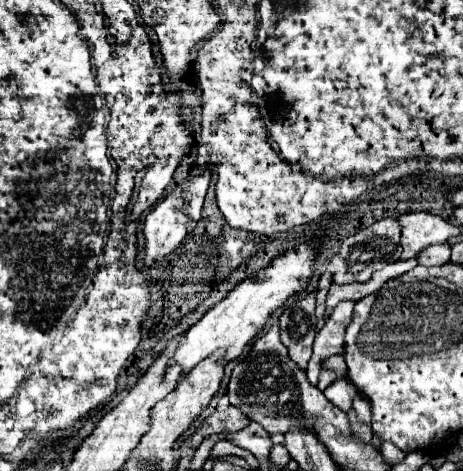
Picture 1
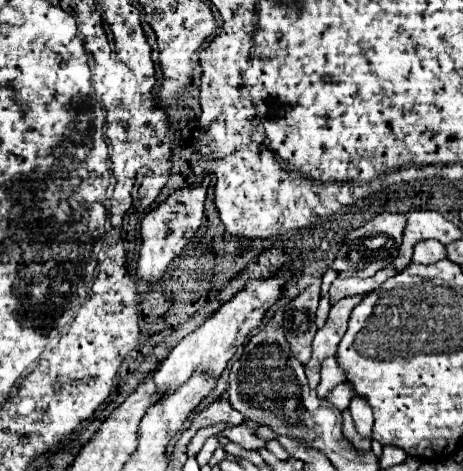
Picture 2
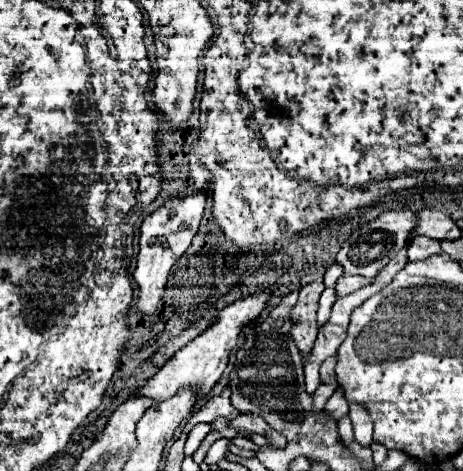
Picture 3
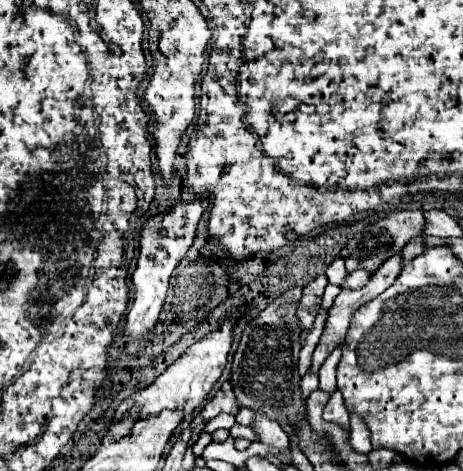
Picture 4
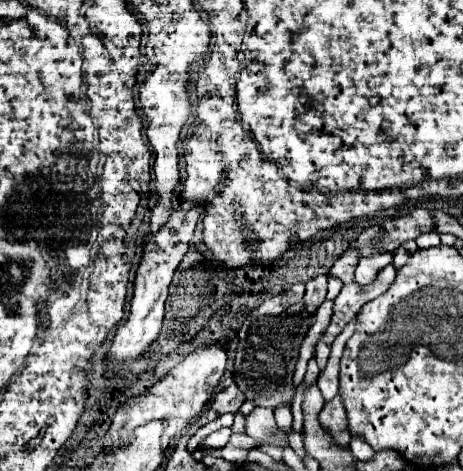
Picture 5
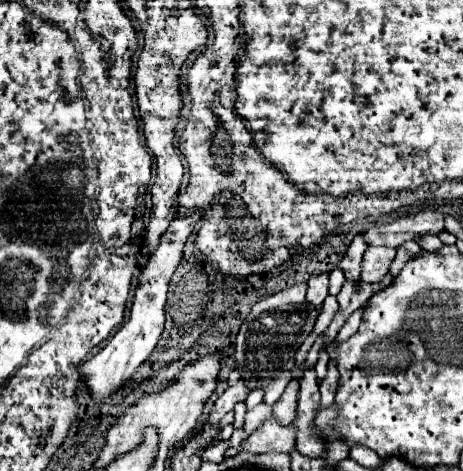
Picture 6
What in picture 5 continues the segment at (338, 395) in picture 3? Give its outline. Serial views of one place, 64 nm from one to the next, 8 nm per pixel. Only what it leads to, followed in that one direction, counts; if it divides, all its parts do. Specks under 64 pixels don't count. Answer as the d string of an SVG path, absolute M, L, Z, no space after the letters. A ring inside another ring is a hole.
M336 396L334 400L330 400L328 404L324 404L322 412L320 412L320 424L326 432L330 432L332 440L342 448L348 450L348 444L352 440L350 432L348 432L348 422L346 422L346 410L344 404L340 400L340 396Z

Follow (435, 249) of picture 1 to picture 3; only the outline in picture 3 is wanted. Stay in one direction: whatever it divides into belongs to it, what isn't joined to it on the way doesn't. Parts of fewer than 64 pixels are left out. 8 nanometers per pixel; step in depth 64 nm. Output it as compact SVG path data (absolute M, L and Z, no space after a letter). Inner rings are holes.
M414 236L408 244L408 260L424 260L436 252L440 252L440 244L432 238Z

